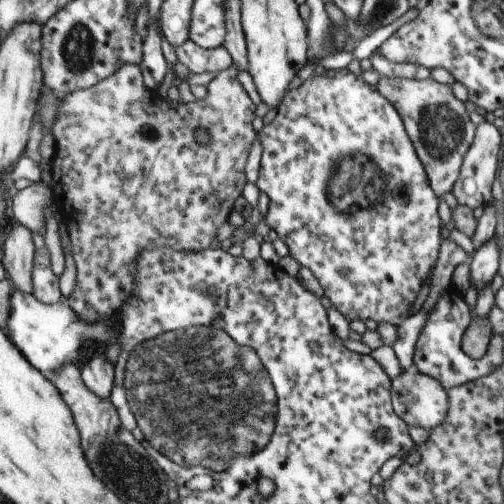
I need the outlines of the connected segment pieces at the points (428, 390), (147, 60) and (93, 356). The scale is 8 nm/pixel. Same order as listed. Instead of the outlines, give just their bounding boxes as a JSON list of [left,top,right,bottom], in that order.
[[392,366,448,429],[138,20,168,92],[81,348,114,396]]

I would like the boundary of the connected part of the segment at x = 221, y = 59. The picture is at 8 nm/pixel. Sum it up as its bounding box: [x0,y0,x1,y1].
[174,39,233,73]

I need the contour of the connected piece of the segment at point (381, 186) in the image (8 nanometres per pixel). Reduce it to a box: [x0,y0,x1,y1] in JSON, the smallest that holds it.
[256,72,439,327]

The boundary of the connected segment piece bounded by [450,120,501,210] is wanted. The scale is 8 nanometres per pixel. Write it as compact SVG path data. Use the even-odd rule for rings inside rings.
M484 120L477 125L473 142L471 142L471 146L467 149L467 154L462 160L461 172L458 172L457 180L450 190L458 205L463 205L473 210L477 206L483 208L488 201L492 200L491 182L493 182L495 170L497 170L499 144L501 144L501 136L493 123Z

